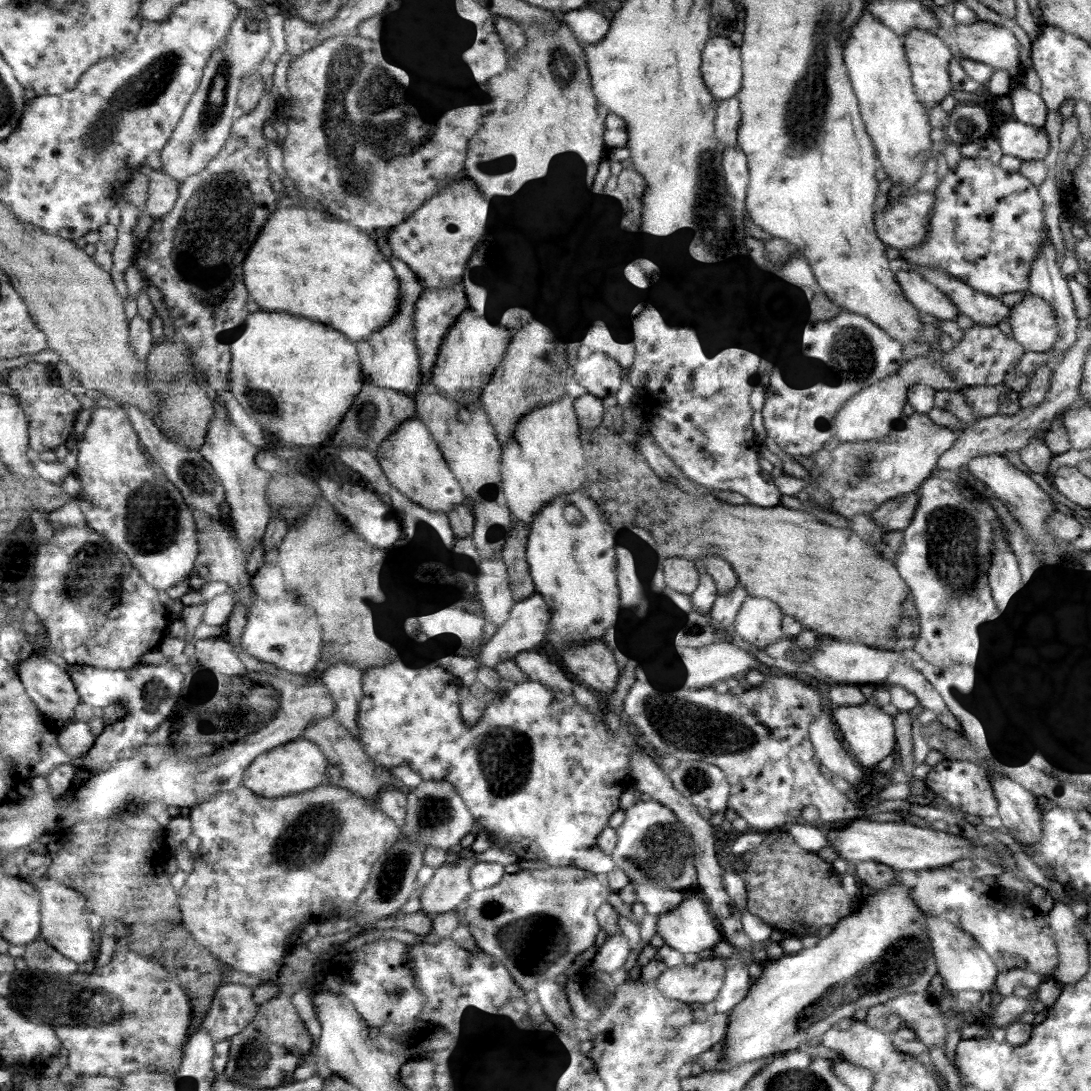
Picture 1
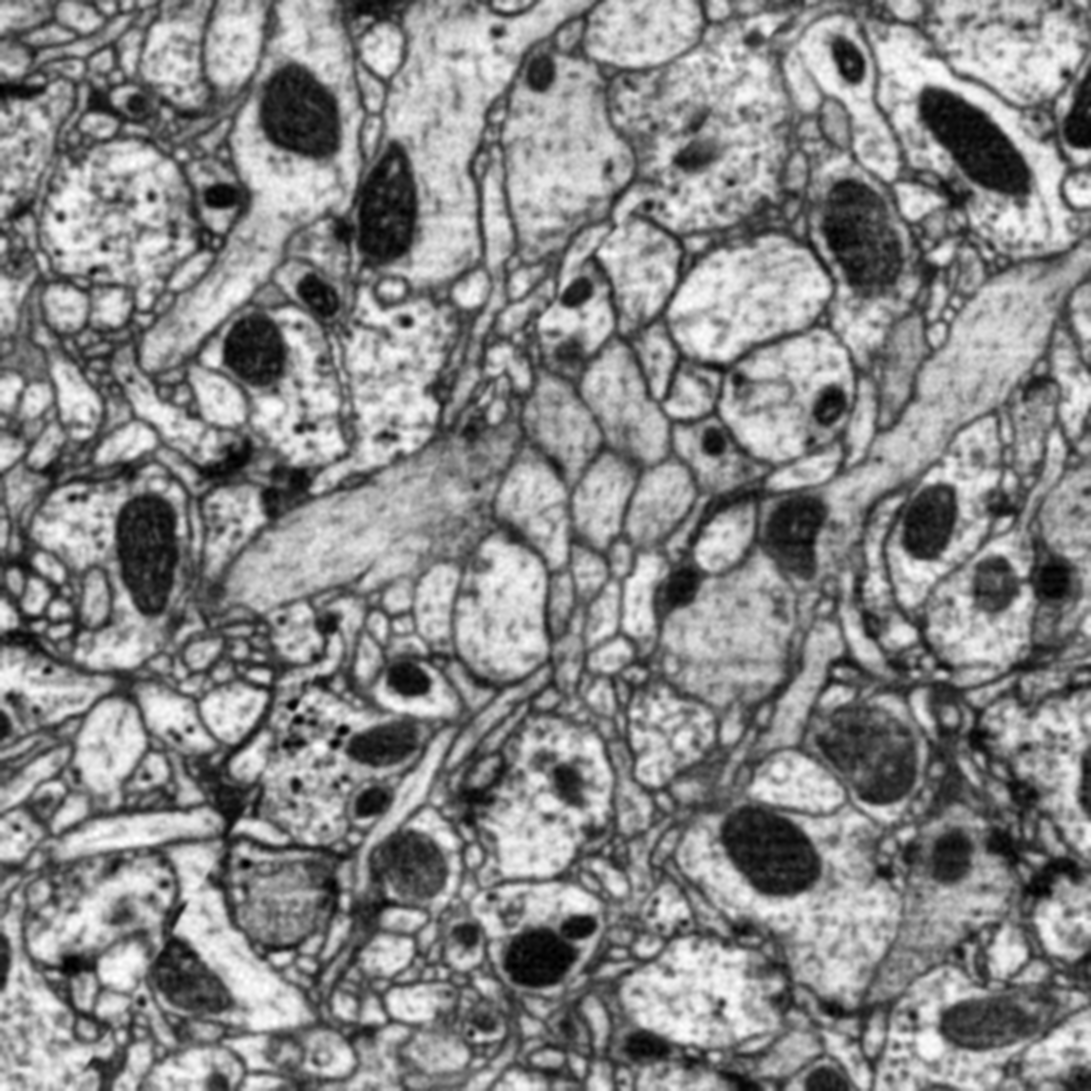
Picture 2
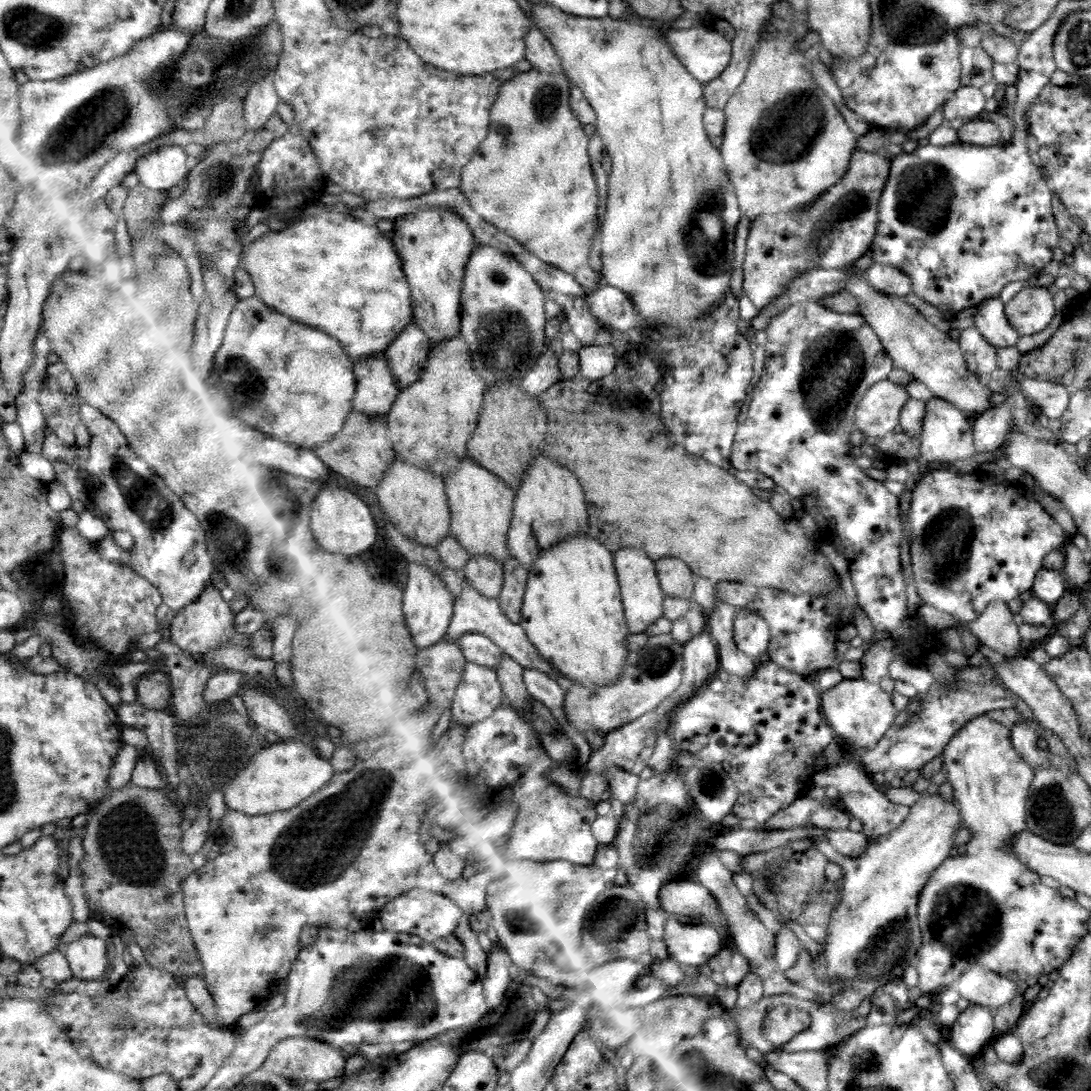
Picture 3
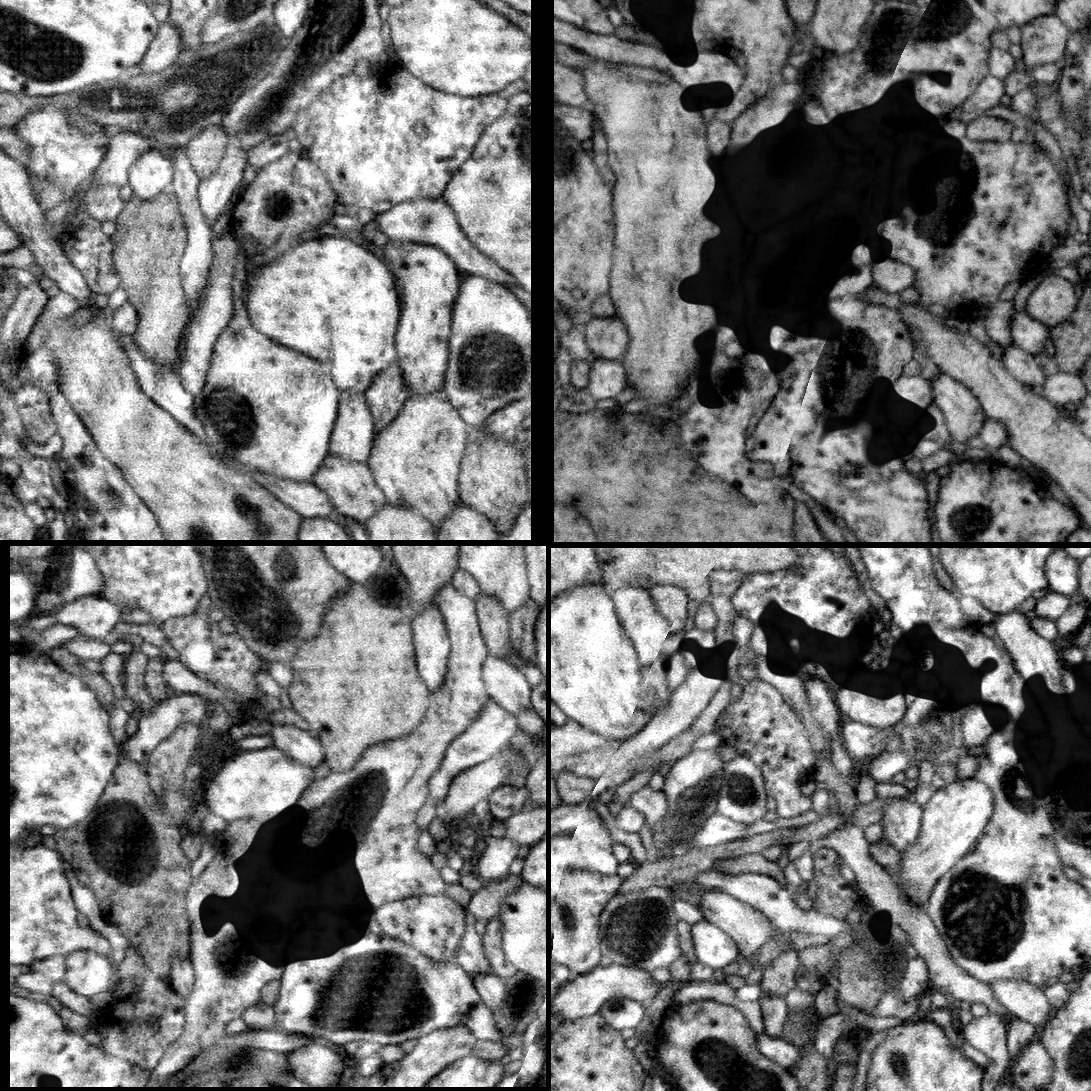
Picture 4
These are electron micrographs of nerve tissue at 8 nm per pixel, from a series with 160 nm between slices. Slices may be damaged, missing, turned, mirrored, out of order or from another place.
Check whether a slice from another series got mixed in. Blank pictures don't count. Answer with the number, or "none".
none

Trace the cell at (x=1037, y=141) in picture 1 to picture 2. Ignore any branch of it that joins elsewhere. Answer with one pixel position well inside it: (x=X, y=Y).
(x=101, y=126)

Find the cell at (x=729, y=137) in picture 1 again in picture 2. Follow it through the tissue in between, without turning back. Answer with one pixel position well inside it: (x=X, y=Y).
(x=372, y=96)

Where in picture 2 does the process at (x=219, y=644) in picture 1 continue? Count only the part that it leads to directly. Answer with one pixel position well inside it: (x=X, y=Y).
(x=835, y=694)

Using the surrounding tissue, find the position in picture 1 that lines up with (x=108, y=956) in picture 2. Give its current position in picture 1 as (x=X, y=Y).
(x=992, y=971)

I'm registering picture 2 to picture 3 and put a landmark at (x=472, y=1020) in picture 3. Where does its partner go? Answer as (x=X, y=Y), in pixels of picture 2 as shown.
(x=615, y=1025)

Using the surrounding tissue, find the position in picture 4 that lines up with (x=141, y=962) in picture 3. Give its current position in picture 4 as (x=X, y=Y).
(x=137, y=963)

